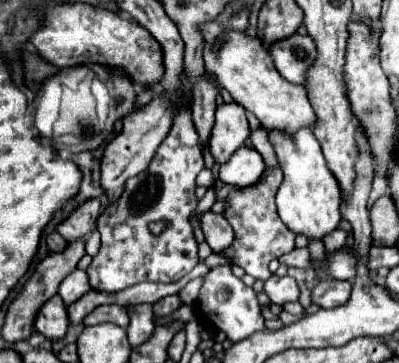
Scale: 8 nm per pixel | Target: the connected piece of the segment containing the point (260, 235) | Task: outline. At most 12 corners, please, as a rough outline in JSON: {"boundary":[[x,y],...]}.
{"boundary":[[282,170],[232,192],[224,218],[236,232],[222,254],[262,282],[294,250],[280,222]]}

